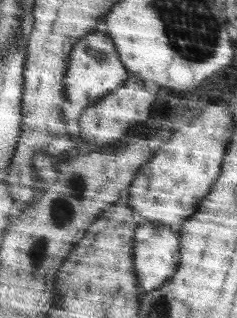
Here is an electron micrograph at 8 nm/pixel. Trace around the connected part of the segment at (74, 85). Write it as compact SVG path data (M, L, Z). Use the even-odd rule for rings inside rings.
M92 33L81 38L72 51L71 66L68 69L69 102L81 105L85 110L101 102L112 91L120 90L131 77L115 39L107 33Z

